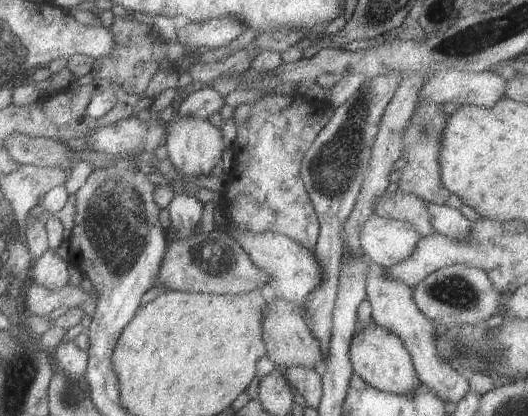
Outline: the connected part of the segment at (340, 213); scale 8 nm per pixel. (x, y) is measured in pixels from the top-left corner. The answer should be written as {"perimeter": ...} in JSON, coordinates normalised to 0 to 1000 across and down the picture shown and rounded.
{"perimeter":[[[741,173],[733,183],[710,183],[665,228],[646,255],[640,255],[627,276],[621,296],[604,315],[600,332],[581,356],[566,409],[578,440],[578,452],[589,474],[589,486],[606,534],[606,565],[598,582],[593,611],[608,635],[612,673],[597,688],[597,697],[581,712],[576,738],[576,762],[593,808],[604,817],[612,873],[619,865],[627,793],[631,793],[631,738],[642,692],[640,668],[646,649],[646,627],[652,608],[653,534],[669,500],[691,418],[703,394],[706,346],[718,317],[722,281],[741,245],[741,236],[759,197],[759,173]]]}

